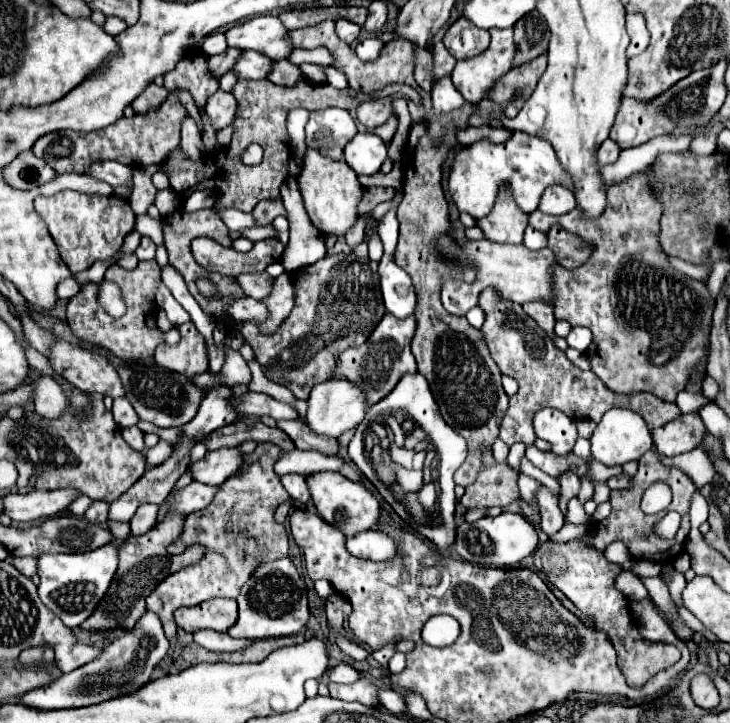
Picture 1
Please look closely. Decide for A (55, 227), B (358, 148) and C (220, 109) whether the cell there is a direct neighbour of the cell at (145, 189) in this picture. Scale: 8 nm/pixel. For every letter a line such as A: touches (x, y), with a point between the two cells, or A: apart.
A: touches (131, 208)
B: apart
C: apart

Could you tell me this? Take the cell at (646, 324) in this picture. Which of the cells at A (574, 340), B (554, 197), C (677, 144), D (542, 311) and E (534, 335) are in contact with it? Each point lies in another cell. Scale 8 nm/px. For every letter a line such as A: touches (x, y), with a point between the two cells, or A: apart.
A: touches (591, 333)
B: touches (567, 212)
C: touches (626, 177)
D: touches (553, 312)
E: touches (627, 394)

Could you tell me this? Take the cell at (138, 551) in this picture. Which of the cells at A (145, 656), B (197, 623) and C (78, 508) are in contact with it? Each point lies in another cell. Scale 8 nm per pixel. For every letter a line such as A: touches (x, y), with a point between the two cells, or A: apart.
A: touches (136, 621)
B: apart
C: apart

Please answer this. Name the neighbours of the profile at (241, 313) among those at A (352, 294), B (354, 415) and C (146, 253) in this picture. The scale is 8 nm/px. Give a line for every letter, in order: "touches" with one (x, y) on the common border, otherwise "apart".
A: touches (249, 321)
B: apart
C: apart

